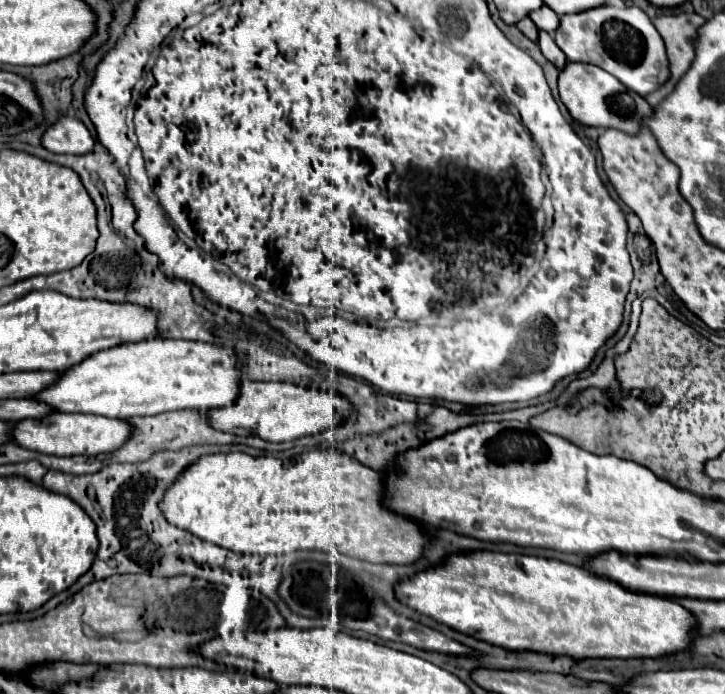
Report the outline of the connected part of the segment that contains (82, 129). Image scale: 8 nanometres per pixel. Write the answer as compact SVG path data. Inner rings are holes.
M61 115L53 123L53 127L49 127L43 133L41 145L51 153L81 155L81 153L93 151L93 137L81 119L71 117L71 115Z

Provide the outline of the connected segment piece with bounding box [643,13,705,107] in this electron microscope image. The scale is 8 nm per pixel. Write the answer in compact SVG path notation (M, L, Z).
M697 13L659 15L653 19L653 25L657 27L659 35L665 41L665 51L667 51L671 75L663 87L659 87L657 91L643 97L651 107L661 103L675 89L675 83L681 79L681 75L691 65L691 59L695 57L695 53L693 53L695 49L691 45L691 39L695 37L697 27L701 27L703 23L705 23L705 19Z

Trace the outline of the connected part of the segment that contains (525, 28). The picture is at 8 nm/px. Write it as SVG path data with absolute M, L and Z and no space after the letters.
M529 17L521 19L521 21L517 23L517 29L519 29L525 37L529 37L531 41L537 41L537 33L539 33L539 29L535 27L535 23L533 23Z

